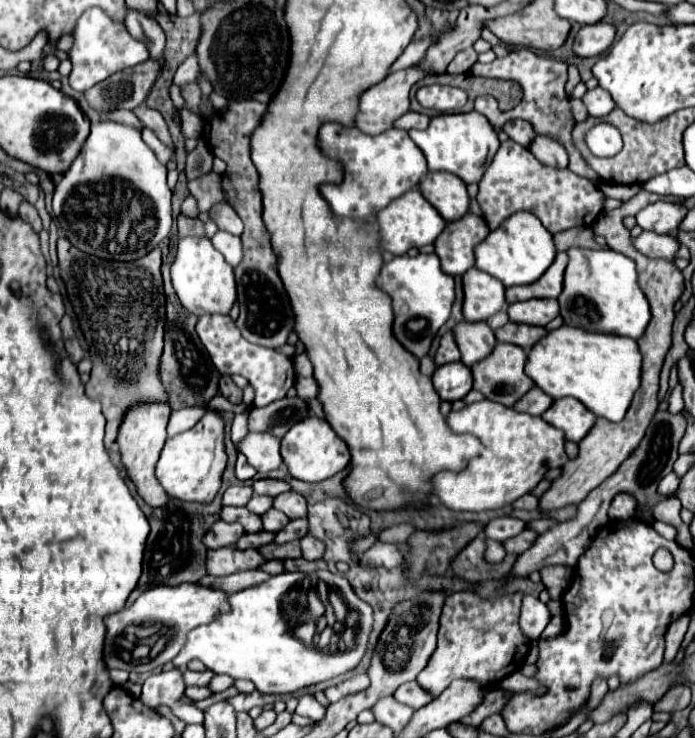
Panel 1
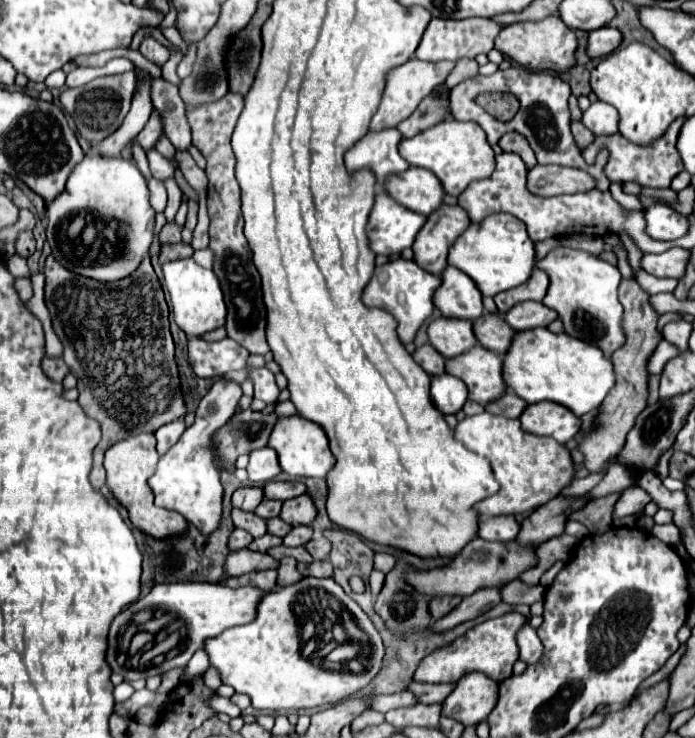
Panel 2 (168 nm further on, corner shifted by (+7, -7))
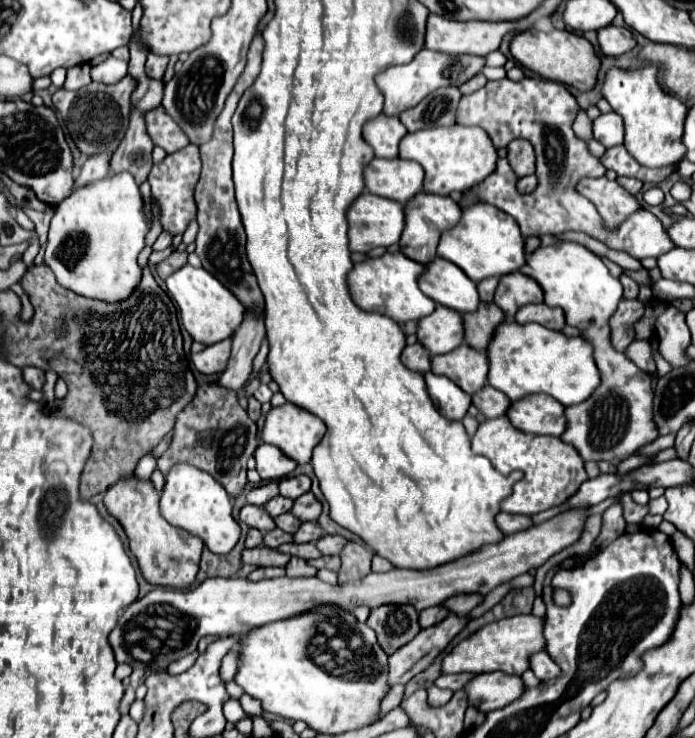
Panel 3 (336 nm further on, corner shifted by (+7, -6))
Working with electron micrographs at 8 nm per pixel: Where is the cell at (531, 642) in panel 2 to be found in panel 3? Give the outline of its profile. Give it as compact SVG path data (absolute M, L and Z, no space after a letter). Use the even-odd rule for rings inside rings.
M539 651L539 653L531 655L529 667L531 667L531 671L537 675L537 679L541 679L541 681L559 675L559 667L551 661L551 657L549 657L545 651Z

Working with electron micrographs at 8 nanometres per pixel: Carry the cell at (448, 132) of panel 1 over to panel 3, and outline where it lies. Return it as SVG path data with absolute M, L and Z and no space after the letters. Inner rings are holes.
M435 127L407 133L399 143L399 157L417 161L425 169L425 191L435 195L449 195L453 191L465 191L481 183L495 171L497 151L489 135L481 127Z

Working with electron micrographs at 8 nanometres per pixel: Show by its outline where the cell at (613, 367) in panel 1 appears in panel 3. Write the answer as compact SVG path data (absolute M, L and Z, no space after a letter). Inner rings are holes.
M505 321L503 327L499 325L499 329L495 331L495 339L489 347L489 385L503 391L511 401L519 401L535 393L545 393L555 397L561 405L571 407L589 399L599 383L601 375L593 361L593 347L583 337L565 337L561 331L547 329L539 323L519 325L515 321Z

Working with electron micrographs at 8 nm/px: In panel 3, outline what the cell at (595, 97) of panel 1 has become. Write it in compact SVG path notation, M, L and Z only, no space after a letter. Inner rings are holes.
M611 111L593 119L593 137L605 147L615 147L623 143L623 119Z

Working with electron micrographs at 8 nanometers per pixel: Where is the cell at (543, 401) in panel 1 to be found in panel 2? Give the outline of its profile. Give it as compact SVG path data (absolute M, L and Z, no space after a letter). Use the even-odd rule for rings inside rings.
M507 388L505 394L501 398L497 398L497 400L493 400L491 404L487 404L485 410L487 412L493 412L497 416L505 416L505 418L517 418L525 410L525 406L527 404L519 396L515 396L515 392L511 392Z

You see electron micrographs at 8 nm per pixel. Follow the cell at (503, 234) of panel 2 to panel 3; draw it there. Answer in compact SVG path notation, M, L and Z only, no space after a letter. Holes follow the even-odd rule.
M477 203L475 207L463 209L461 221L441 235L437 255L455 263L471 281L479 283L489 277L503 277L519 271L525 263L525 237L511 215L493 205Z

